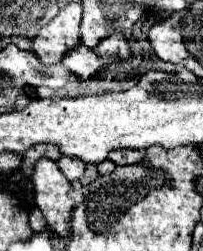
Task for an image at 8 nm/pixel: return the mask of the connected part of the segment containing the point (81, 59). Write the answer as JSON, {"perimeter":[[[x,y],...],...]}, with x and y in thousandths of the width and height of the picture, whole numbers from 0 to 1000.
{"perimeter":[[[606,127],[557,135],[517,159],[498,159],[458,199],[438,199],[394,167],[335,207],[305,255],[389,295],[409,319],[498,303],[547,247],[635,247],[655,223],[635,159]]]}

